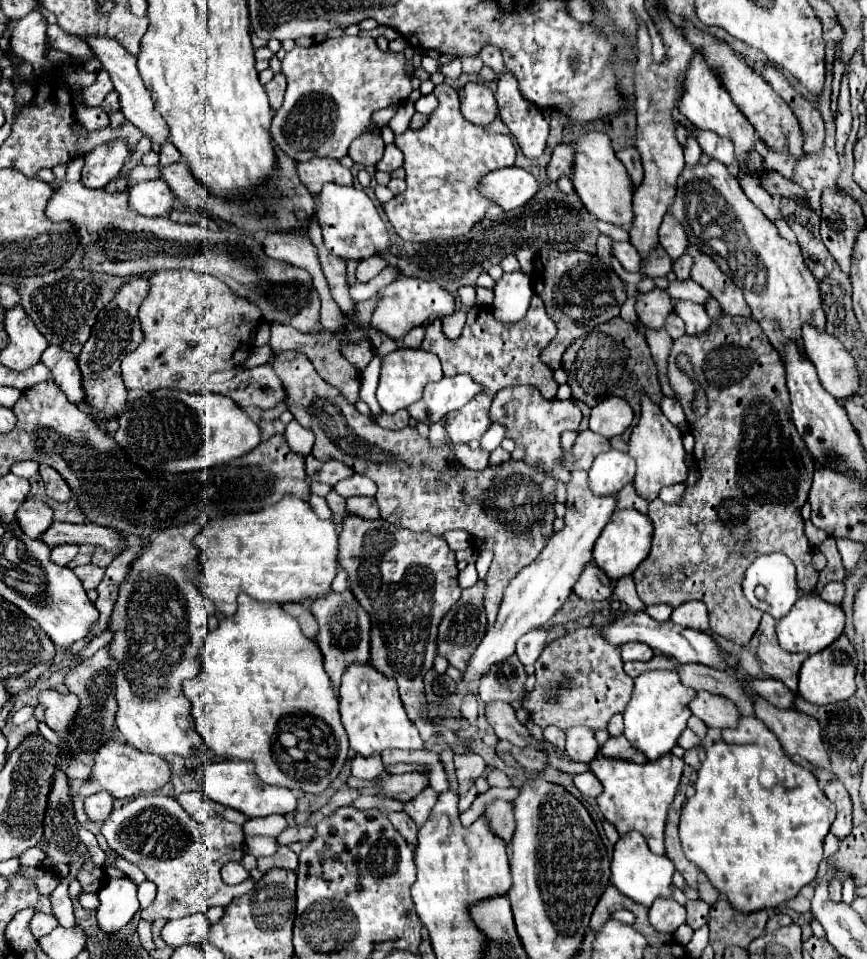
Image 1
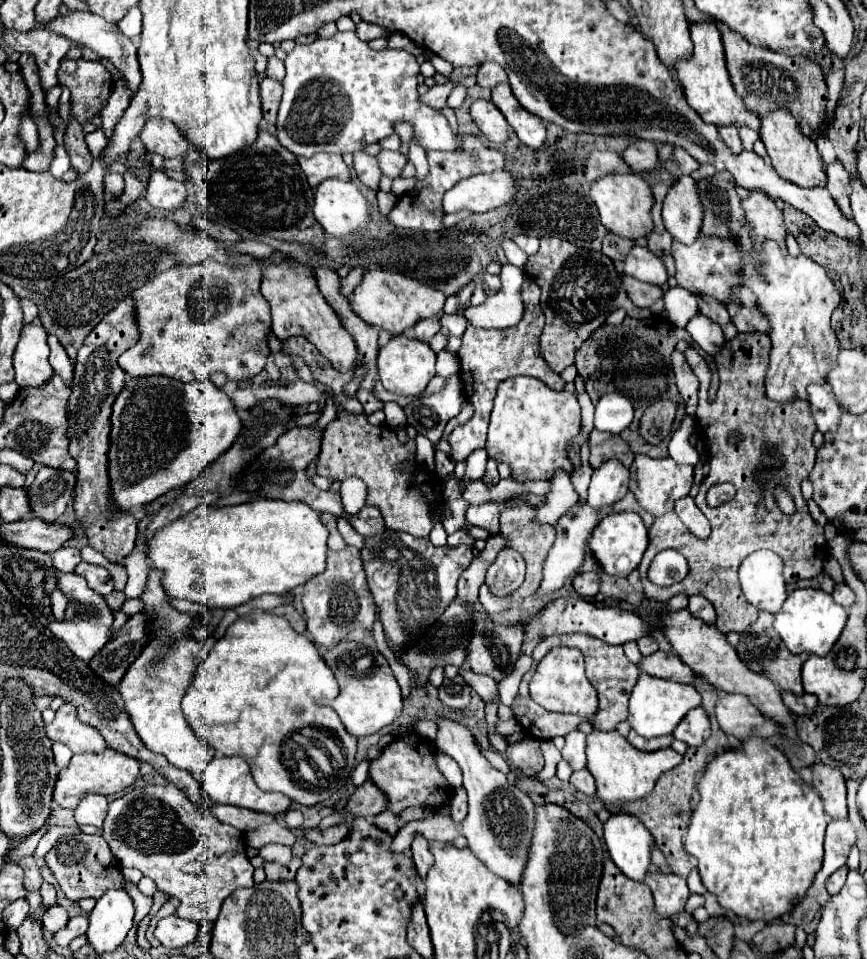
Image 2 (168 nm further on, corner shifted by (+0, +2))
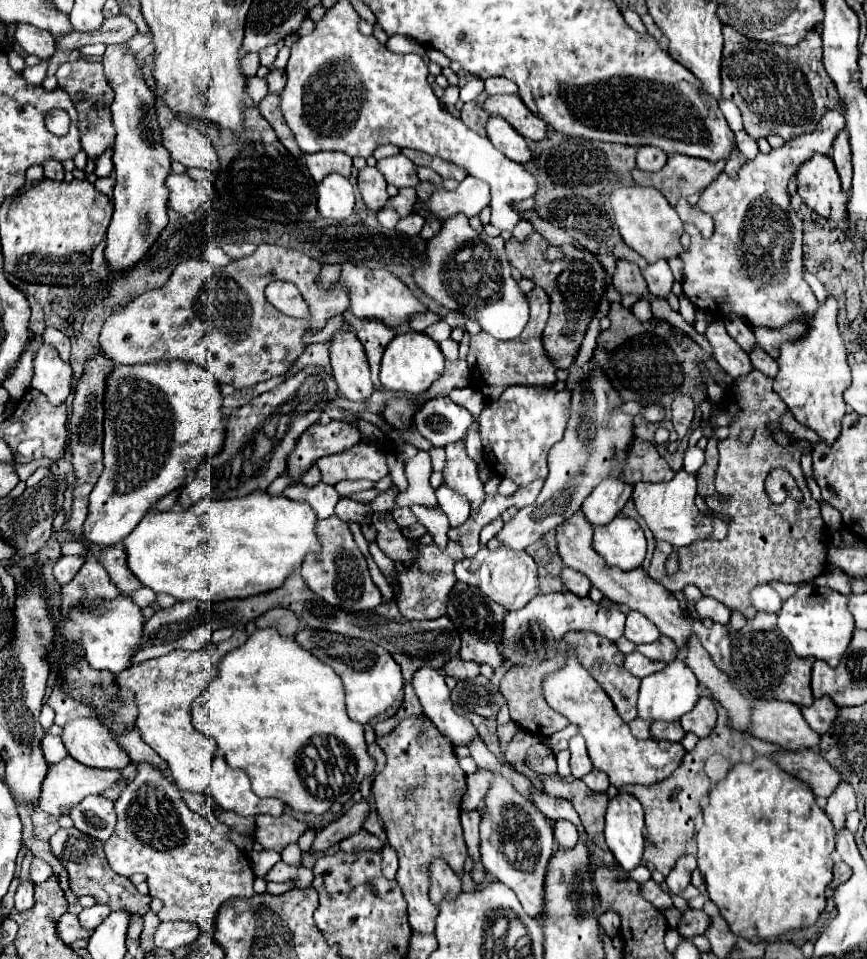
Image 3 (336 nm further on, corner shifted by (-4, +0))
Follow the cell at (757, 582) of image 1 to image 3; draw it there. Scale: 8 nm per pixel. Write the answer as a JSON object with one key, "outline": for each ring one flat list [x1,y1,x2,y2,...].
{"outline":[[768,584,756,586,750,592,750,602,756,610,766,610,766,612,778,612,782,608,782,598,778,596,778,592,774,588,770,588]]}

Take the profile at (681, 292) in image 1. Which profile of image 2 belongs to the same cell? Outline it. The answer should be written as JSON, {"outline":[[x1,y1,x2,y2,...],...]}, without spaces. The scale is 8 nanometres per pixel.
{"outline":[[698,296,698,308,700,308,700,314,712,318,720,326,724,326,726,322,730,322,730,316,728,316,726,306,720,304,718,300,712,300,708,296]]}

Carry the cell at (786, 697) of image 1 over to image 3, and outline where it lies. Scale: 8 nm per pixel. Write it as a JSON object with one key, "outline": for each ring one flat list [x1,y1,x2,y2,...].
{"outline":[[824,696,820,700,814,700,812,706,804,706,802,712,804,712,804,718,806,722,810,724,812,730,816,730,818,734,826,734,832,726,832,722,836,720,836,714,838,714,838,706,832,702,832,698]]}

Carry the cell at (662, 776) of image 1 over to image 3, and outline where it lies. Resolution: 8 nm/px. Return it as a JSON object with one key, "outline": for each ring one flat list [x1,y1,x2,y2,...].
{"outline":[[572,652,568,654,566,666,544,680,544,696,556,712,566,716,570,724,578,726,578,732,586,740,594,768,604,770,610,778,610,784,618,788,626,784,656,784,668,778,668,774,672,774,672,770,680,766,686,754,686,750,678,742,664,742,656,738,638,740,630,732,630,726,616,714,616,708,610,702,608,694,604,694,602,686,594,682,594,678,582,668,582,664,576,660]]}

